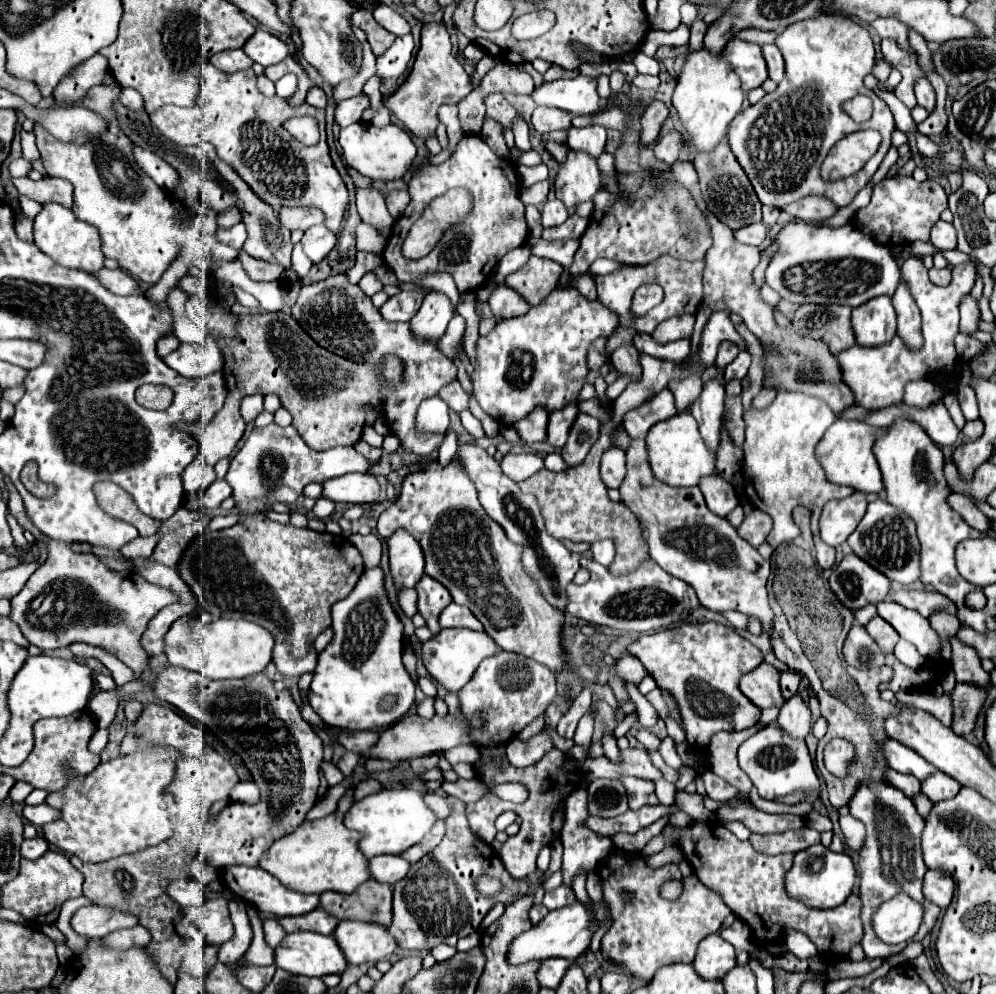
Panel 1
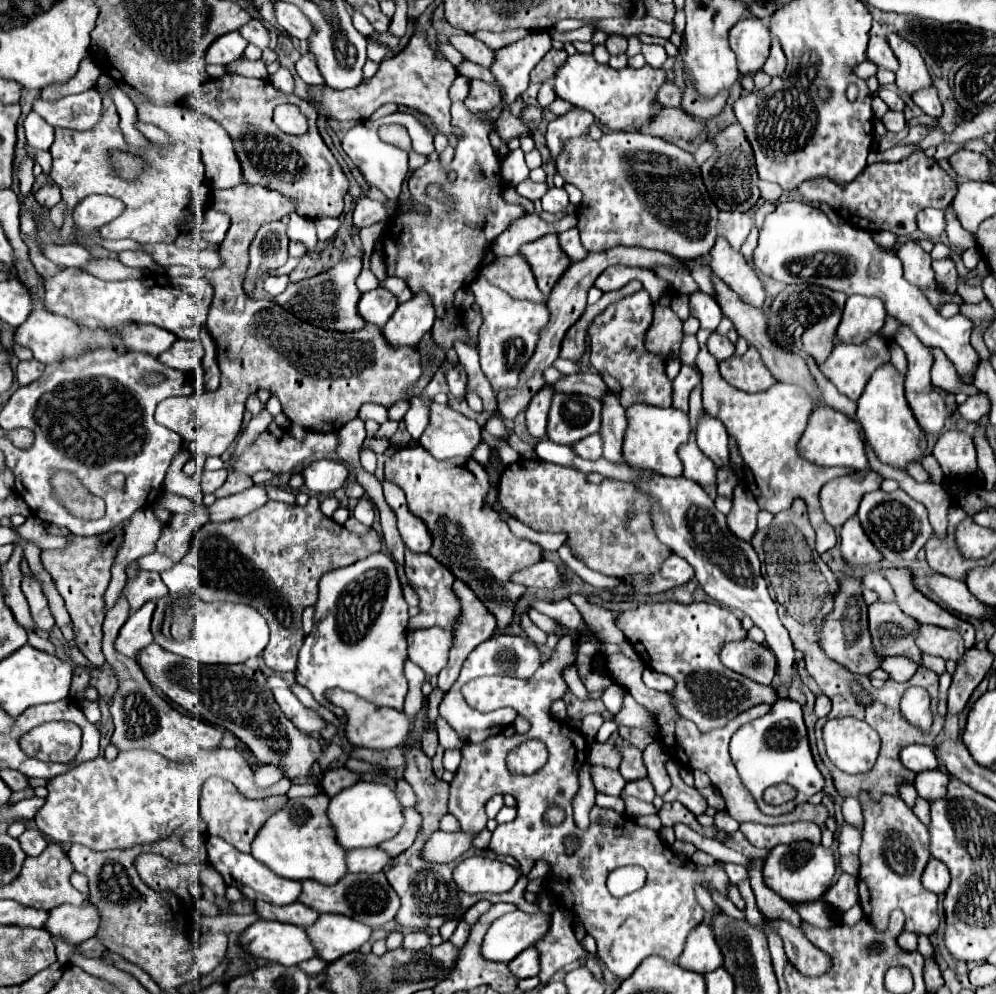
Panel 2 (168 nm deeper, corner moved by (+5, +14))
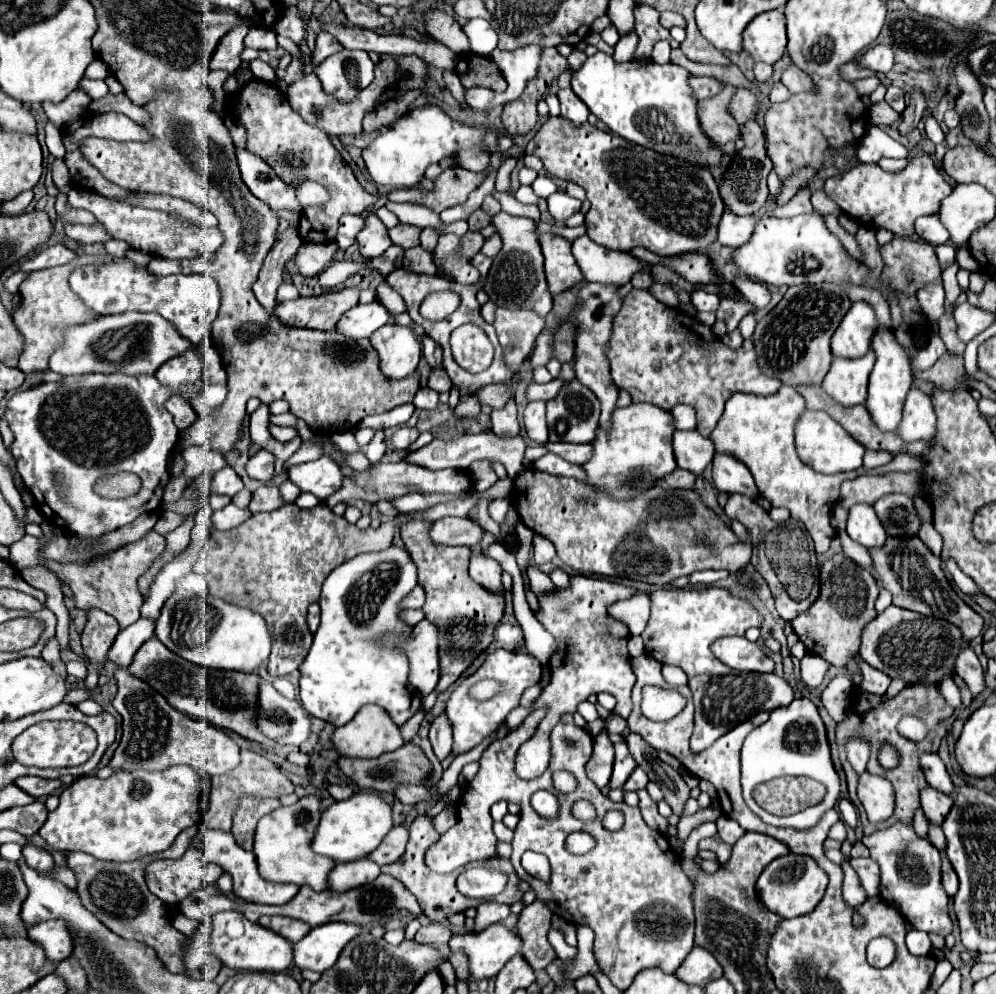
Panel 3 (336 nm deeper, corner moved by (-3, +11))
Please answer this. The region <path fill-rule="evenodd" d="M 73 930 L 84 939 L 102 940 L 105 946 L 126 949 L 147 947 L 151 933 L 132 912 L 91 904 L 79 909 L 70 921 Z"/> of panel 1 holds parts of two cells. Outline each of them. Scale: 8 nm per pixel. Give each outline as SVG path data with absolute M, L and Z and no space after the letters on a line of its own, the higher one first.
M91 904L79 909L70 921L73 930L85 940L102 940L116 930L133 928L138 923L140 920L132 912L100 904Z
M140 923L137 926L129 929L119 929L108 934L102 941L105 946L110 946L116 949L126 949L132 946L147 947L152 939L151 933Z

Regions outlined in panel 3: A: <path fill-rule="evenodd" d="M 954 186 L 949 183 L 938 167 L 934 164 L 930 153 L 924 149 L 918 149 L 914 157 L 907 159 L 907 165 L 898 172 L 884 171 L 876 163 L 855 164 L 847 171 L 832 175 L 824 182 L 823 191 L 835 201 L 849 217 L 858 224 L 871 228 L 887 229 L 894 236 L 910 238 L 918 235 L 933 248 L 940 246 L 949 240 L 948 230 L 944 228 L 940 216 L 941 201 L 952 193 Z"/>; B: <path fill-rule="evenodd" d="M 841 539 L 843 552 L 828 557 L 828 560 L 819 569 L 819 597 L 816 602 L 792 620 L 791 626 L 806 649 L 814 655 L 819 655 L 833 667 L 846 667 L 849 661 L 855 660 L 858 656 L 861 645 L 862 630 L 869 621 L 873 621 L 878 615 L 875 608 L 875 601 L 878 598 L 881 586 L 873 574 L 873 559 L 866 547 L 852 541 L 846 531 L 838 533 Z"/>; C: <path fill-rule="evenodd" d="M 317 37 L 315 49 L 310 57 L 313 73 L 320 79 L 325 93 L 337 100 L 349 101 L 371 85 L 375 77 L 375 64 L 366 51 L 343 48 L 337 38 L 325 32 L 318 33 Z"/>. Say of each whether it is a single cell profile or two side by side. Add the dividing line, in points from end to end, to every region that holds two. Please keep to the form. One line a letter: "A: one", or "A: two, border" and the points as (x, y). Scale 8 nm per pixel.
A: two, border (936, 214), (931, 213), (920, 216), (912, 226), (915, 233)
B: two, border (842, 553), (857, 564), (872, 572)
C: two, border (343, 48), (330, 54), (314, 69)

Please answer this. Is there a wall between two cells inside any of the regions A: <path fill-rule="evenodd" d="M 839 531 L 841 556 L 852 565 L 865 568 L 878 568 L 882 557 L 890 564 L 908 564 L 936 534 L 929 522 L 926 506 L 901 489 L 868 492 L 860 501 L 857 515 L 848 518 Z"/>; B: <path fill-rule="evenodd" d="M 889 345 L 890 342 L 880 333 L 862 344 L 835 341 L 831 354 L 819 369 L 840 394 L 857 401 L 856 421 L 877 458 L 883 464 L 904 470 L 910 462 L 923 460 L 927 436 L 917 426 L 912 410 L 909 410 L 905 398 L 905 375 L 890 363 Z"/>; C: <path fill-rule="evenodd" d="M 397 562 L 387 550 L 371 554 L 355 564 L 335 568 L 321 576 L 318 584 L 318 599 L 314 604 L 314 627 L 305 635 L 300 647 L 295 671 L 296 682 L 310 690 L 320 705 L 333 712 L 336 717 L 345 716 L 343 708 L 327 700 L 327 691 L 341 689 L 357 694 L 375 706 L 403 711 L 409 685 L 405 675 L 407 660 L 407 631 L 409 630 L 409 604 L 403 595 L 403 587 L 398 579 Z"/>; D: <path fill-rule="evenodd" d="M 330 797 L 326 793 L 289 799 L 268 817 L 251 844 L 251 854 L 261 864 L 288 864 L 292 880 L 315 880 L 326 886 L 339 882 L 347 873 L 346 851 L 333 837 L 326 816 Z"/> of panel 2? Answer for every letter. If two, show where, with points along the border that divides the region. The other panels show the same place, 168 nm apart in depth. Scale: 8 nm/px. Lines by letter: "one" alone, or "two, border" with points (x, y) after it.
A: two, border (857, 515), (863, 531), (883, 556)
B: two, border (889, 361), (881, 363), (871, 372), (857, 401)
C: one
D: one

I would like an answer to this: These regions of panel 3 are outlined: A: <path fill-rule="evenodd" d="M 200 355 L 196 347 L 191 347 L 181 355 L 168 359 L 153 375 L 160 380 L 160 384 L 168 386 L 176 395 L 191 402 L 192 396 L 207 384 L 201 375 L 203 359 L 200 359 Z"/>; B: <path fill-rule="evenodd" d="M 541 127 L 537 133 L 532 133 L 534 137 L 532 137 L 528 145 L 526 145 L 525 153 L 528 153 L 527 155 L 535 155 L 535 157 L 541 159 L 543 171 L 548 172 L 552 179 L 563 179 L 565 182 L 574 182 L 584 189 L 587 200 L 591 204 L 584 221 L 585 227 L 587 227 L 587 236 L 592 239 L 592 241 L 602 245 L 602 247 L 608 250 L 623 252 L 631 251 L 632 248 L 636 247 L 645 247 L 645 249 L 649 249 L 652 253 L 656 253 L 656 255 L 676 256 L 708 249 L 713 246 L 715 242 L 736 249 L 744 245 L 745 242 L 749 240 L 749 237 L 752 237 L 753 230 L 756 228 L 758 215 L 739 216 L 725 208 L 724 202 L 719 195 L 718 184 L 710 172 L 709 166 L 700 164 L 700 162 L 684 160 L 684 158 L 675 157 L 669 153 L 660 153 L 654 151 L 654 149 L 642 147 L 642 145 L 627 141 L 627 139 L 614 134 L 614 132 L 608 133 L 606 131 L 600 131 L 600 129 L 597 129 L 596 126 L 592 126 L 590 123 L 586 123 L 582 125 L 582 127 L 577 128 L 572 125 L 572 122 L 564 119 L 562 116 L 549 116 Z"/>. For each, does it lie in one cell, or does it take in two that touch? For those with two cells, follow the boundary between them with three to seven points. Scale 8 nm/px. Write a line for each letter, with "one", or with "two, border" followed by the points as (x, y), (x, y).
A: one
B: two, border (725, 208), (719, 218), (716, 230), (717, 241)

